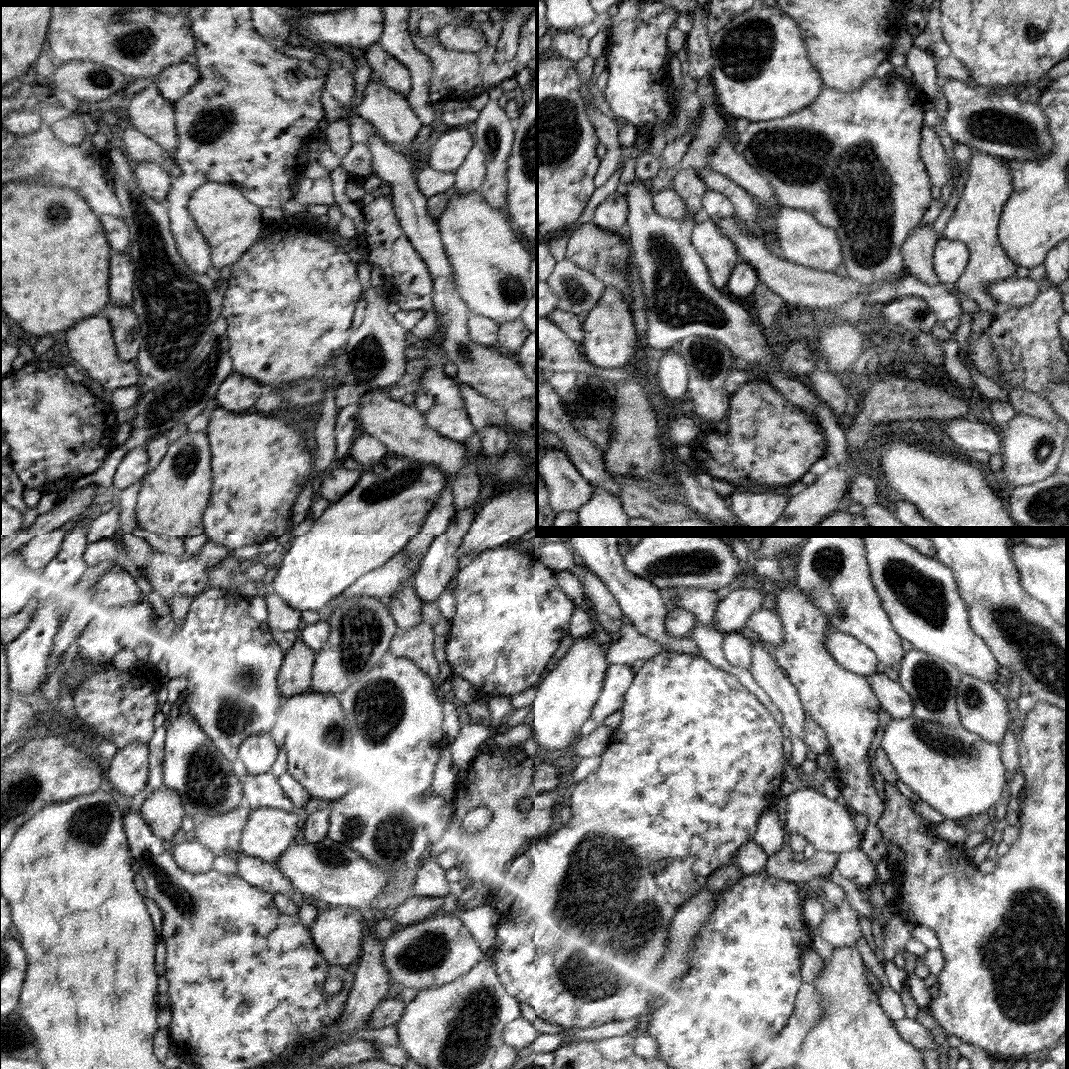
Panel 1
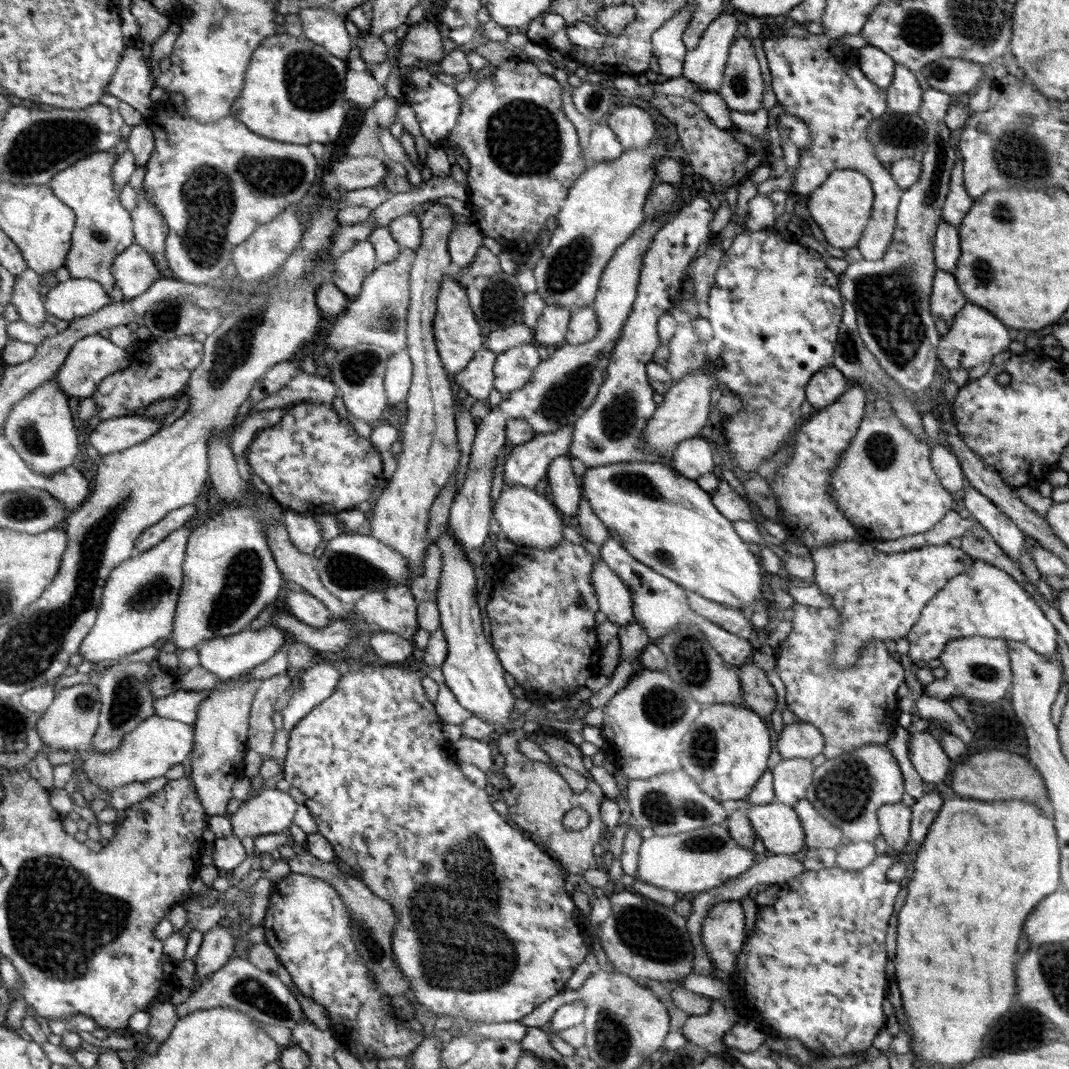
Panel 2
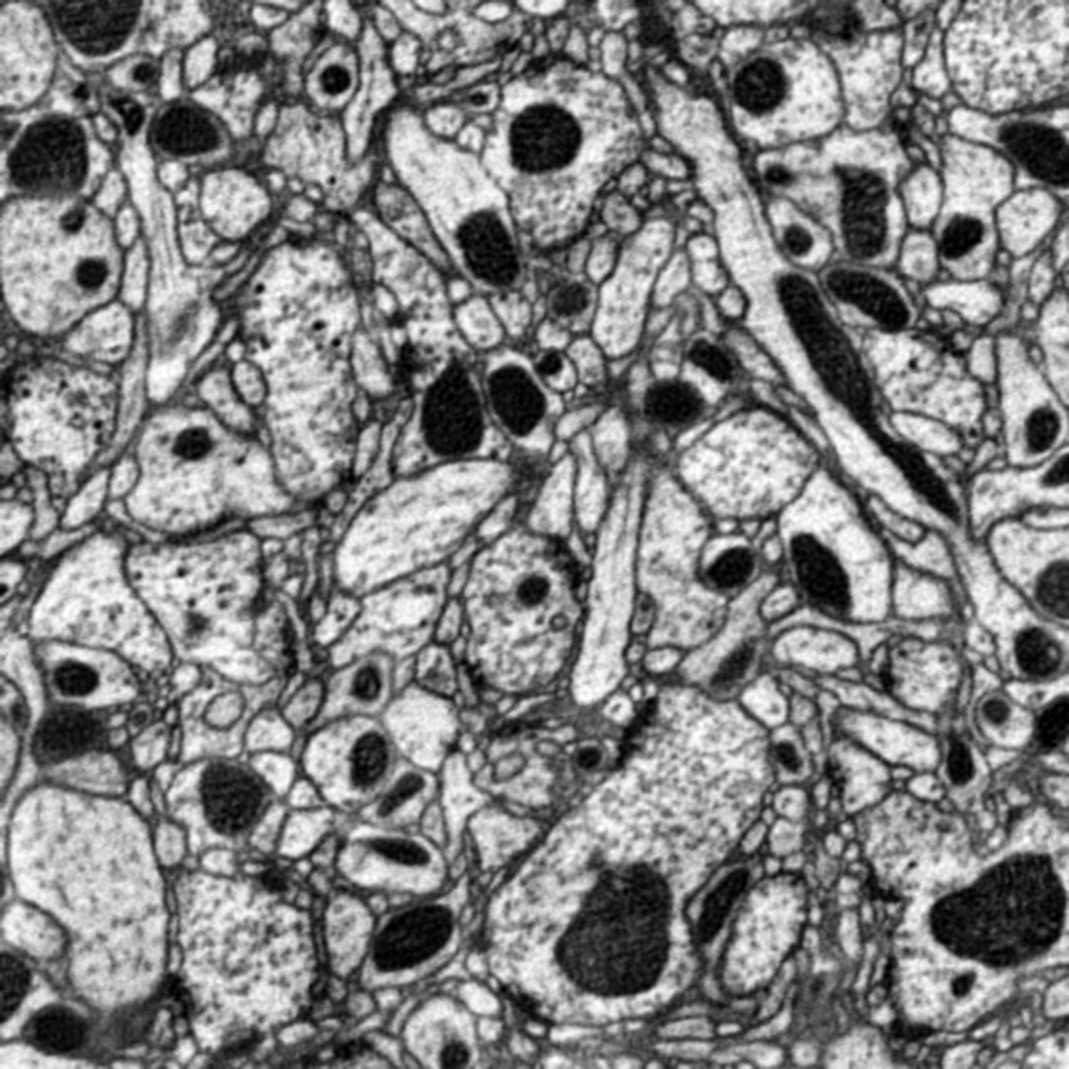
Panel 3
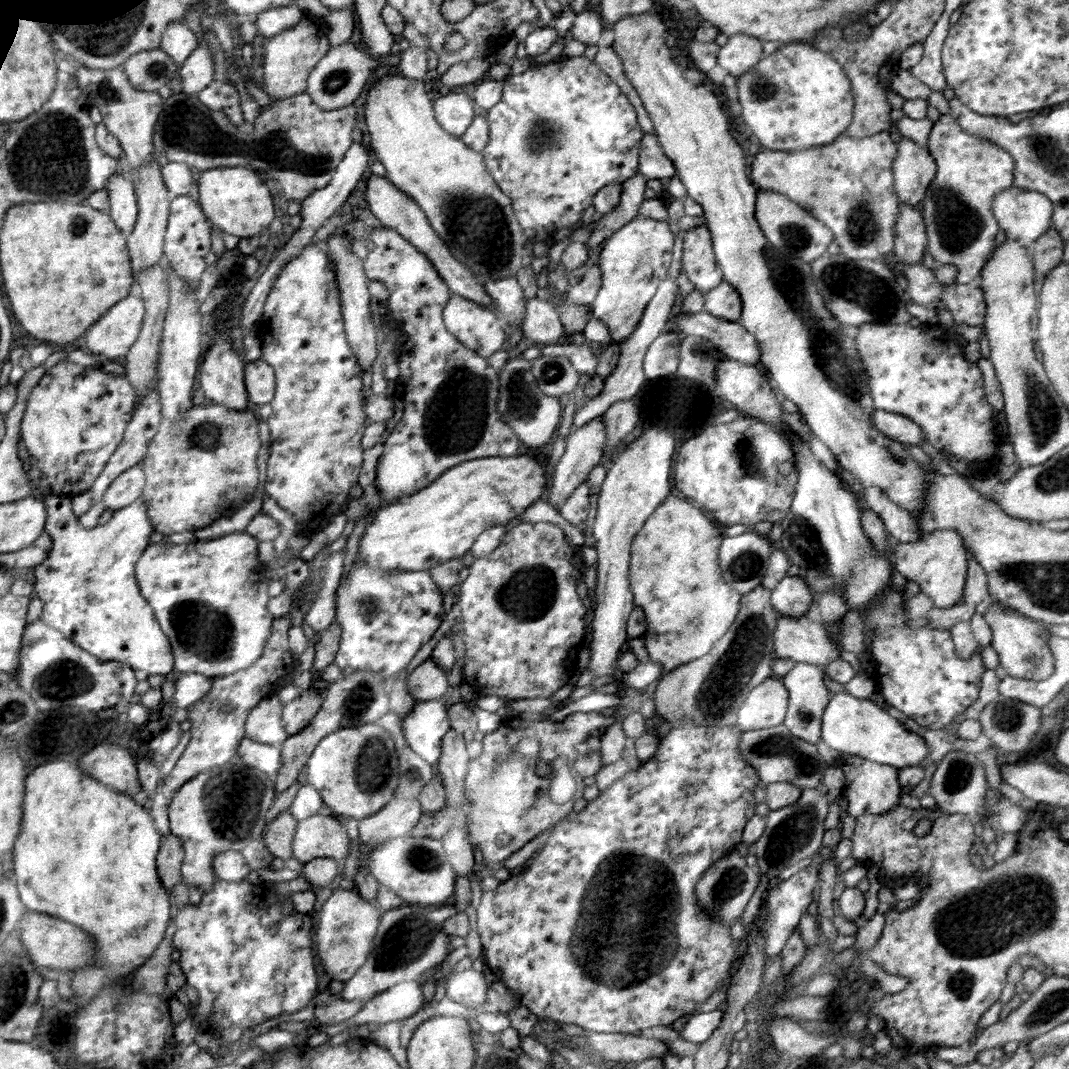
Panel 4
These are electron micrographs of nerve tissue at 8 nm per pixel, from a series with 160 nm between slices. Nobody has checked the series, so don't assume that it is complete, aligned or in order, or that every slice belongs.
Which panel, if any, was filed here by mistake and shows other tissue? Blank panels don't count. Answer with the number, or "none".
none

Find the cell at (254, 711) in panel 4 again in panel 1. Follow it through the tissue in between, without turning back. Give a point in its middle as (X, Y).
(258, 752)

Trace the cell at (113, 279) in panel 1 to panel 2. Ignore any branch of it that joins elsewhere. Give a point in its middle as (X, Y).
(946, 241)

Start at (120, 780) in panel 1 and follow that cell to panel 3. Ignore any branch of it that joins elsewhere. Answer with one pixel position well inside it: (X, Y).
(149, 749)

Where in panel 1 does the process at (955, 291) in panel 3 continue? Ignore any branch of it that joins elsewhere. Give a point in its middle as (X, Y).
(1018, 292)

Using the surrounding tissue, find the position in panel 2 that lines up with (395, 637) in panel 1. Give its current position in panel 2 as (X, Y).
(649, 642)

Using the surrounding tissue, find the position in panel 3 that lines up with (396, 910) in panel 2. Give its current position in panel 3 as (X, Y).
(672, 910)

